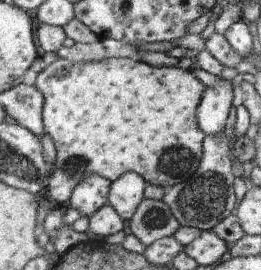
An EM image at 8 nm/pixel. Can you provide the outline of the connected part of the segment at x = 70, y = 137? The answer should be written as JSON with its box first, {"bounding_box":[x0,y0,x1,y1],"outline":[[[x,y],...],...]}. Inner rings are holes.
{"bounding_box":[32,57,206,205],"outline":[[[129,57],[108,58],[102,61],[74,63],[67,59],[58,59],[47,65],[39,74],[33,75],[32,80],[36,87],[43,93],[44,105],[42,108],[42,119],[44,131],[51,136],[56,148],[56,160],[53,163],[52,173],[49,176],[48,184],[44,192],[53,202],[61,205],[70,199],[74,186],[89,175],[101,175],[110,181],[116,181],[123,173],[135,171],[142,176],[147,183],[164,188],[170,188],[177,183],[191,178],[198,171],[202,159],[202,142],[206,135],[200,128],[196,119],[196,108],[199,106],[203,91],[206,86],[199,81],[190,70],[183,70],[179,67],[156,67],[147,64],[145,61],[137,61]]]}

